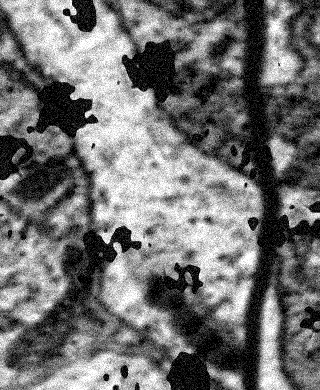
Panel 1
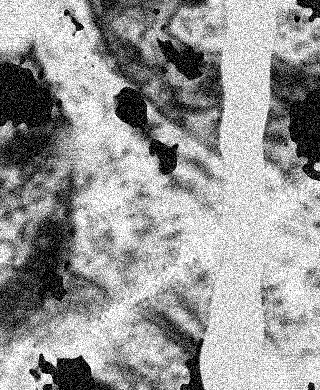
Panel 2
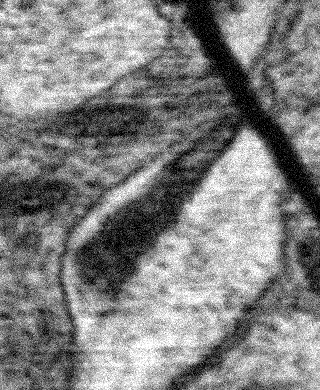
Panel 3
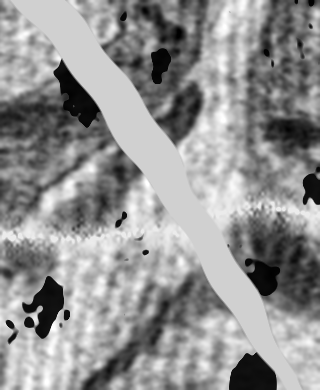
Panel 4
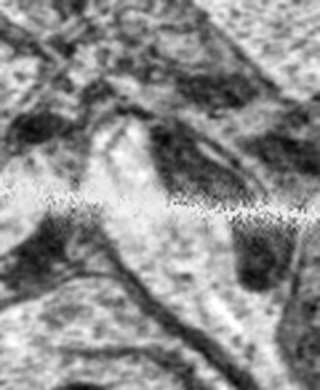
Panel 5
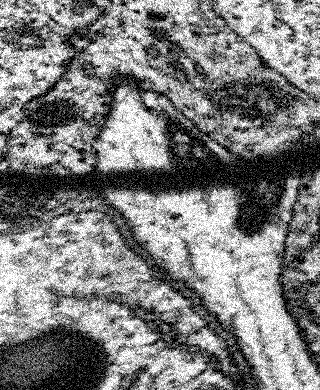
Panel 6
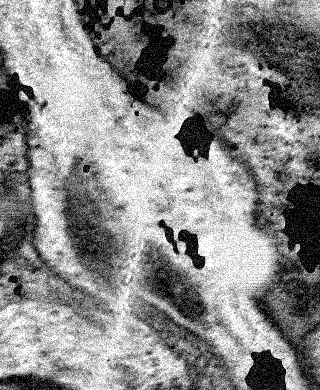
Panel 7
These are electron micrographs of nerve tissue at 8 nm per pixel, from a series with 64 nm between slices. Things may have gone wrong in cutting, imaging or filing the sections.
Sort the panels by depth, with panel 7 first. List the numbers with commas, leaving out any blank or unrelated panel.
7, 1, 2, 4, 3, 6, 5

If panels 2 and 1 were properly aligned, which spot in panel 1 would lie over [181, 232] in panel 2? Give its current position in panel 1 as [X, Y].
[212, 262]

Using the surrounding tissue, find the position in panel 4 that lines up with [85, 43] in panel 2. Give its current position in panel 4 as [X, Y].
[213, 35]

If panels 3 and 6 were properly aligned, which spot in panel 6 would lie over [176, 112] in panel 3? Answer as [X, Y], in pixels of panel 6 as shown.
[196, 83]

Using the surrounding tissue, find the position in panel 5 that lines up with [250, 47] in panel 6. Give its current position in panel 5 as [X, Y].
[222, 42]

